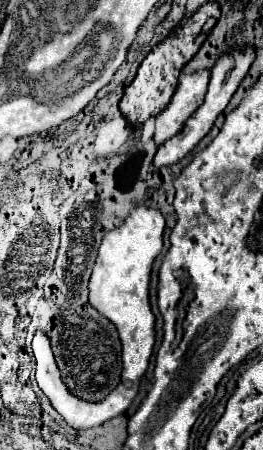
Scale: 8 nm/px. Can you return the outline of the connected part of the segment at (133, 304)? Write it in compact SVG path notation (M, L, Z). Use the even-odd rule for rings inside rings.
M136 206L130 210L126 220L118 228L104 234L98 248L98 258L88 284L90 304L116 326L122 342L122 364L124 364L120 384L118 388L114 388L112 394L108 394L108 400L92 404L72 396L68 388L64 388L60 370L50 350L48 336L44 332L36 332L32 340L32 350L36 356L36 382L40 390L48 396L56 412L62 414L62 418L76 430L94 428L104 424L106 420L112 420L114 416L122 414L138 394L140 380L148 368L154 348L154 314L150 310L148 284L152 262L162 252L162 232L164 232L164 216L160 214L160 210L150 206Z

